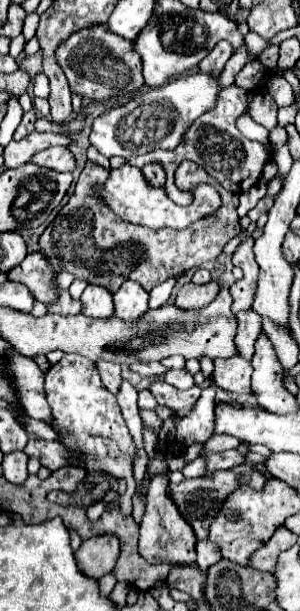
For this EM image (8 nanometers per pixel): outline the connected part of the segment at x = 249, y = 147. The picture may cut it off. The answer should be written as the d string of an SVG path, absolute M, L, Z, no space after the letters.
M229 86L229 88L223 88L219 94L217 94L217 102L215 102L215 108L207 110L203 116L199 116L191 126L189 130L183 134L181 138L181 144L175 148L175 150L151 150L147 154L141 154L141 156L133 156L129 158L127 162L137 166L137 168L143 168L145 164L149 162L161 162L165 166L165 172L167 172L167 182L165 182L165 190L169 194L169 198L175 202L175 204L181 204L181 206L187 206L193 202L193 194L191 192L183 192L175 186L175 170L177 166L183 162L183 160L191 160L199 166L203 166L209 176L213 176L225 190L233 192L233 194L241 194L245 190L249 190L251 186L257 184L259 176L261 176L261 170L265 166L265 162L269 162L269 154L265 154L265 148L257 142L249 142L237 128L235 128L235 118L239 114L245 112L245 102L247 102L247 96L245 96L245 90L243 88L237 88L237 86Z

